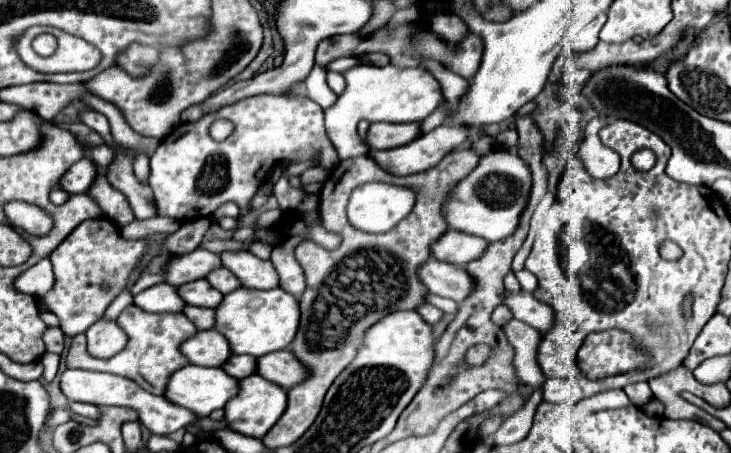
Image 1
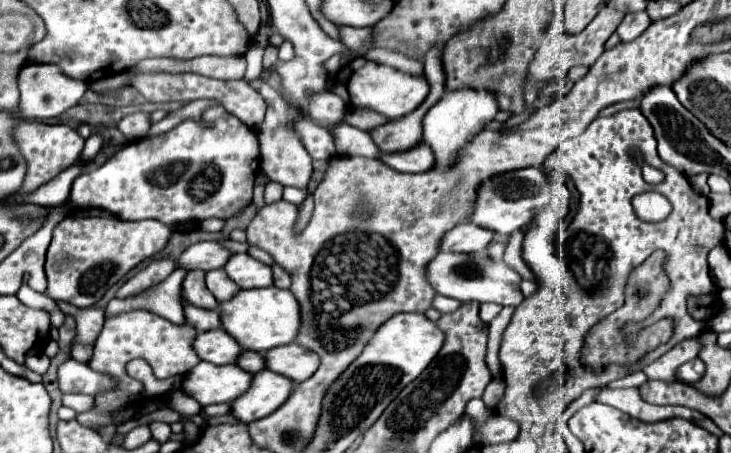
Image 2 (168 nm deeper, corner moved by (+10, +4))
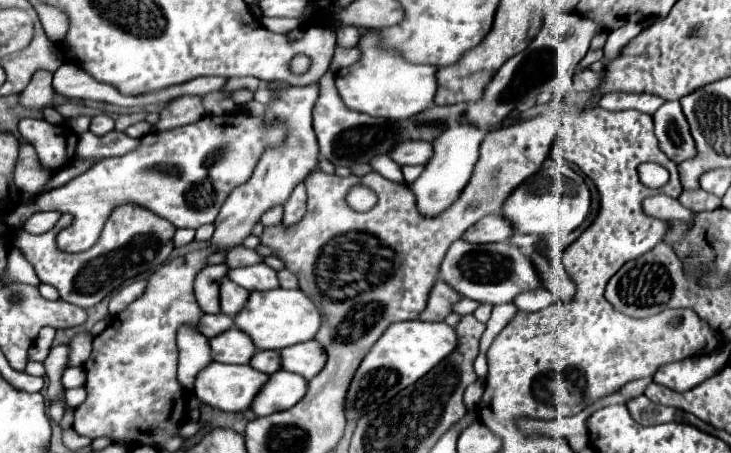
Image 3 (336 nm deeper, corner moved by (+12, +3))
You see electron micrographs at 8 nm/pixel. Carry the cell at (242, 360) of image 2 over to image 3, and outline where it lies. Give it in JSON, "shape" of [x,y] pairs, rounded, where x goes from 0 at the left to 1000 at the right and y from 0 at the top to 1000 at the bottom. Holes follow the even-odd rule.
{"shape":[[[353,775],[350,792],[345,792],[342,806],[350,810],[353,819],[367,819],[367,828],[372,828],[386,815],[383,775]]]}

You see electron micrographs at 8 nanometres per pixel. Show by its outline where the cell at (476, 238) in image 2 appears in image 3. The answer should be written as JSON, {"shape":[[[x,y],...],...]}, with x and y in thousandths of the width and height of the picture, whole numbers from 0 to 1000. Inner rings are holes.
{"shape":[[[665,475],[651,497],[646,497],[632,528],[640,528],[643,536],[679,536],[679,532],[695,532],[703,519],[703,501],[695,483],[687,475]]]}

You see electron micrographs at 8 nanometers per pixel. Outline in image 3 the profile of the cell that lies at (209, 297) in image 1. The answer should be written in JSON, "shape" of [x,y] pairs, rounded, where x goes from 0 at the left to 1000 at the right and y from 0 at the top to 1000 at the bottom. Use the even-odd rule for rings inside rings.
{"shape":[[[287,585],[268,611],[265,642],[279,691],[301,691],[301,616],[312,607],[309,585]]]}

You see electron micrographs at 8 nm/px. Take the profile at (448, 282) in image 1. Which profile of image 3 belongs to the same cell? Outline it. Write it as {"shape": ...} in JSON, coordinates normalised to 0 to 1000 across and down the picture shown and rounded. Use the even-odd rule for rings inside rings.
{"shape":[[[635,528],[621,532],[605,576],[602,616],[607,616],[616,634],[629,642],[632,656],[651,660],[657,669],[670,669],[670,673],[698,669],[698,664],[703,664],[706,651],[741,634],[741,620],[725,576],[725,567],[711,545],[706,545],[695,532],[665,536],[665,541],[640,536]]]}

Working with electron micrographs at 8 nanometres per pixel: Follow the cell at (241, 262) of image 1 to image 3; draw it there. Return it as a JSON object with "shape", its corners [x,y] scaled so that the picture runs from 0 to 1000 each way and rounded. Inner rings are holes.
{"shape":[[[364,581],[315,594],[312,611],[320,625],[326,625],[328,634],[339,638],[339,642],[369,642],[369,638],[380,638],[383,634],[378,598],[369,594]]]}

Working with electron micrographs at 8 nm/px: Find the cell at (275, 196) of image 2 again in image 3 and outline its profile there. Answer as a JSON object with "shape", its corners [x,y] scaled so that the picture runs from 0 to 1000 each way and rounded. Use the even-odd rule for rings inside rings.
{"shape":[[[375,457],[372,466],[367,466],[367,470],[358,479],[358,497],[361,497],[361,501],[383,497],[383,488],[386,488],[386,457]]]}

